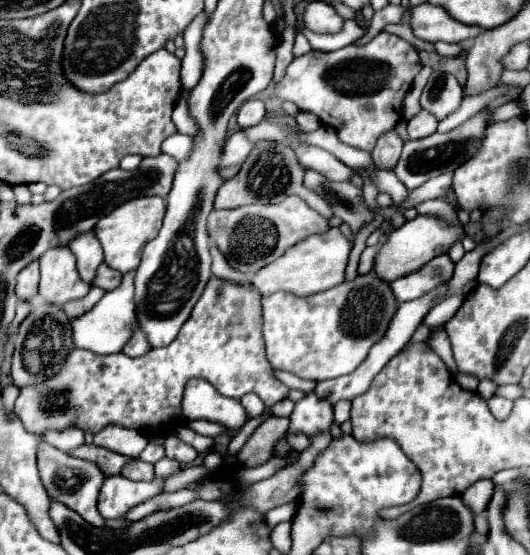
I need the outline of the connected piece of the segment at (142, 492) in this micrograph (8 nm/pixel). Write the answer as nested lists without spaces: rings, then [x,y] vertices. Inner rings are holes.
[[[110,476],[104,480],[98,496],[98,512],[104,520],[122,518],[136,504],[146,502],[162,492],[166,478],[154,478],[152,482],[134,482],[124,476]]]

